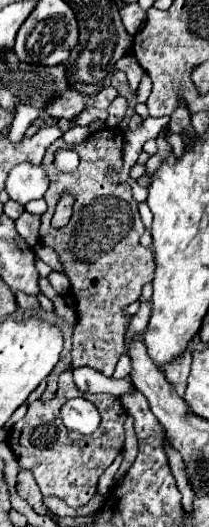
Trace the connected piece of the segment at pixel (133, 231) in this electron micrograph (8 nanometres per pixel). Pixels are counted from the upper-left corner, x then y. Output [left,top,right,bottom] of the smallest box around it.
[39,129,153,377]

